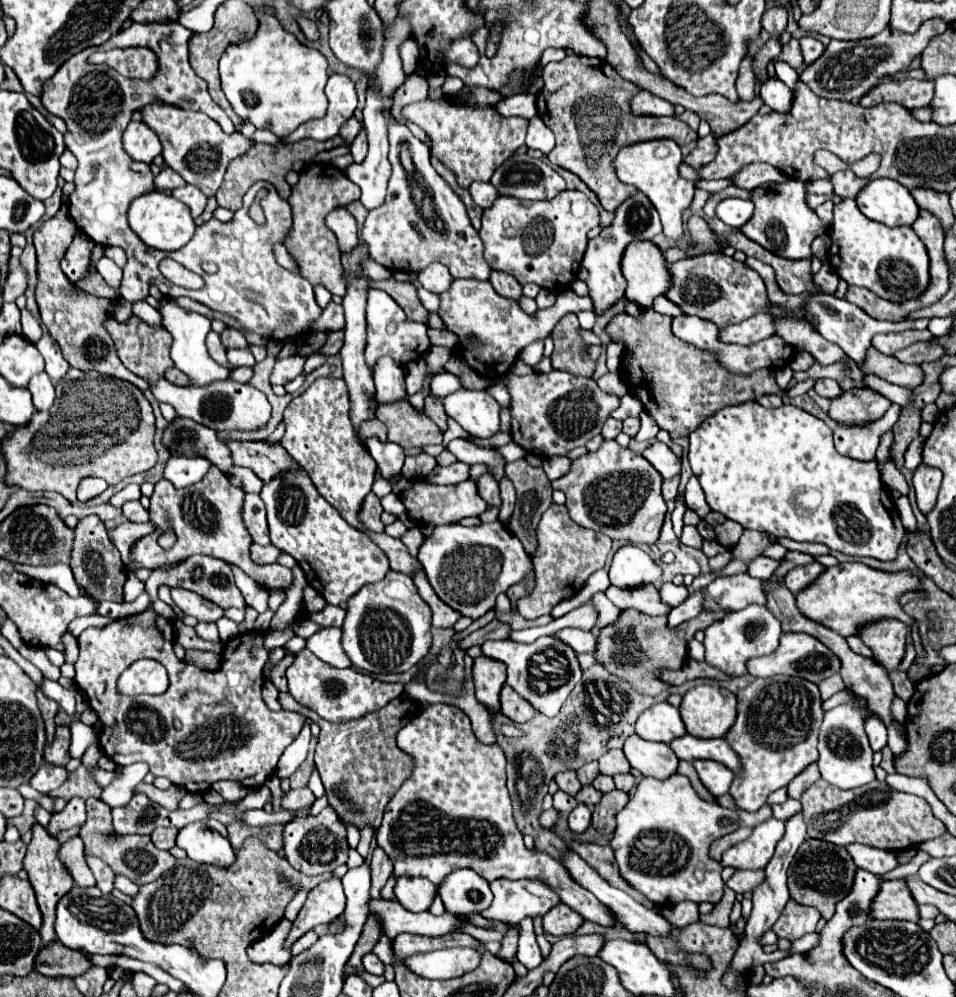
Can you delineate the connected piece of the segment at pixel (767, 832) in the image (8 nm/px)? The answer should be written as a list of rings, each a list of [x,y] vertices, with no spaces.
[[[770,819],[754,827],[752,837],[724,851],[722,865],[734,869],[750,869],[750,871],[764,869],[770,857],[774,855],[776,843],[782,837],[784,837],[784,823],[778,819]]]

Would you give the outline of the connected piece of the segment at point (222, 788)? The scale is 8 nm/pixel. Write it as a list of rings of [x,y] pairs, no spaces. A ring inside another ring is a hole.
[[[216,781],[212,787],[214,787],[214,791],[218,791],[224,797],[224,801],[239,801],[248,792],[248,788],[237,781]]]

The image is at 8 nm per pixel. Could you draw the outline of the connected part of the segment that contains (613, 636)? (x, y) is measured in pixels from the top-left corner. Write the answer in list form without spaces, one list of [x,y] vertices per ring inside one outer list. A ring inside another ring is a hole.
[[[722,609],[708,611],[708,613],[702,611],[694,619],[686,621],[678,627],[668,627],[668,617],[650,617],[650,615],[644,615],[638,611],[638,619],[636,619],[636,615],[632,615],[632,613],[634,611],[628,611],[628,615],[626,615],[626,611],[624,611],[620,623],[612,623],[612,625],[606,625],[604,629],[600,629],[598,643],[596,643],[596,661],[610,675],[628,681],[638,693],[650,695],[650,697],[670,689],[670,683],[664,683],[658,677],[658,671],[662,671],[662,669],[680,671],[688,657],[688,641],[694,639],[697,631],[705,630],[714,621],[728,615],[728,611],[722,611]]]

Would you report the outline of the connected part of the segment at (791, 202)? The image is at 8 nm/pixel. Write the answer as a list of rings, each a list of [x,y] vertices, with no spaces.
[[[788,179],[786,183],[766,183],[752,191],[750,201],[754,203],[754,215],[752,219],[740,227],[740,231],[762,245],[764,249],[772,251],[774,255],[780,255],[784,259],[810,259],[810,243],[814,237],[822,235],[826,231],[826,225],[818,219],[818,215],[806,205],[804,201],[806,189],[802,181]]]

